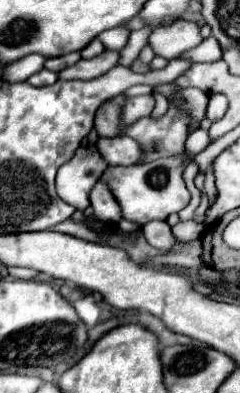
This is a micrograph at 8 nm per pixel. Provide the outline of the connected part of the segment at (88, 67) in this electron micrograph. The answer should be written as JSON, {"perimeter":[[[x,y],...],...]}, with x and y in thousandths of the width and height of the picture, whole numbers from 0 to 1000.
{"perimeter":[[[438,127],[438,142],[404,142],[388,153],[338,150],[296,173],[271,173],[246,183],[246,204],[388,204],[446,178],[463,178],[492,163],[496,132],[488,127]]]}

